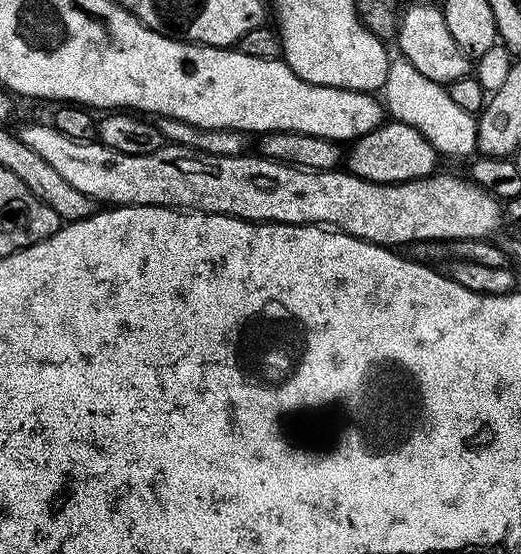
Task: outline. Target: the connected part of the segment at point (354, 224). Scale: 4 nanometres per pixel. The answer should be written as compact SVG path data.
M53 124L46 125L26 125L22 130L17 130L16 136L24 143L28 143L28 147L32 147L32 151L36 151L36 155L40 155L40 159L47 161L52 168L55 169L67 181L72 183L72 187L76 187L76 191L84 191L84 195L88 195L95 203L105 203L110 207L120 205L165 205L168 209L181 209L183 211L197 211L199 213L219 213L225 217L239 217L242 221L256 221L259 223L273 223L276 225L321 225L323 227L333 227L335 230L347 233L353 237L359 237L365 241L372 242L373 245L384 245L387 247L406 247L413 241L436 241L436 242L451 242L458 240L472 240L474 238L493 238L494 232L504 224L504 209L501 204L485 189L479 188L474 181L467 179L465 176L453 177L450 173L435 172L428 177L416 178L414 181L400 182L398 184L381 185L378 182L368 182L362 178L347 171L335 171L333 173L313 173L312 171L304 171L296 167L288 167L284 163L276 163L269 161L261 155L243 155L241 157L225 157L224 155L208 155L204 151L196 151L189 149L183 145L163 144L162 148L148 155L124 155L120 151L112 151L112 147L93 141L77 141L76 139L68 139L68 135L64 135L60 131L54 129Z

